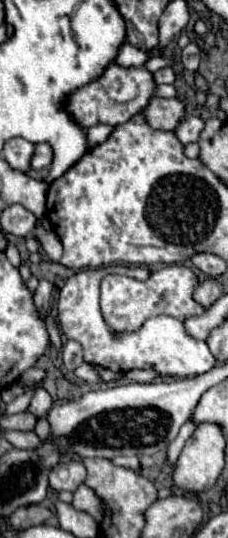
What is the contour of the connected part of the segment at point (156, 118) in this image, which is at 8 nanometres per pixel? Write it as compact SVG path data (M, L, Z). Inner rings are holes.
M153 96L141 114L155 130L175 130L179 120L185 116L185 106L177 98Z

